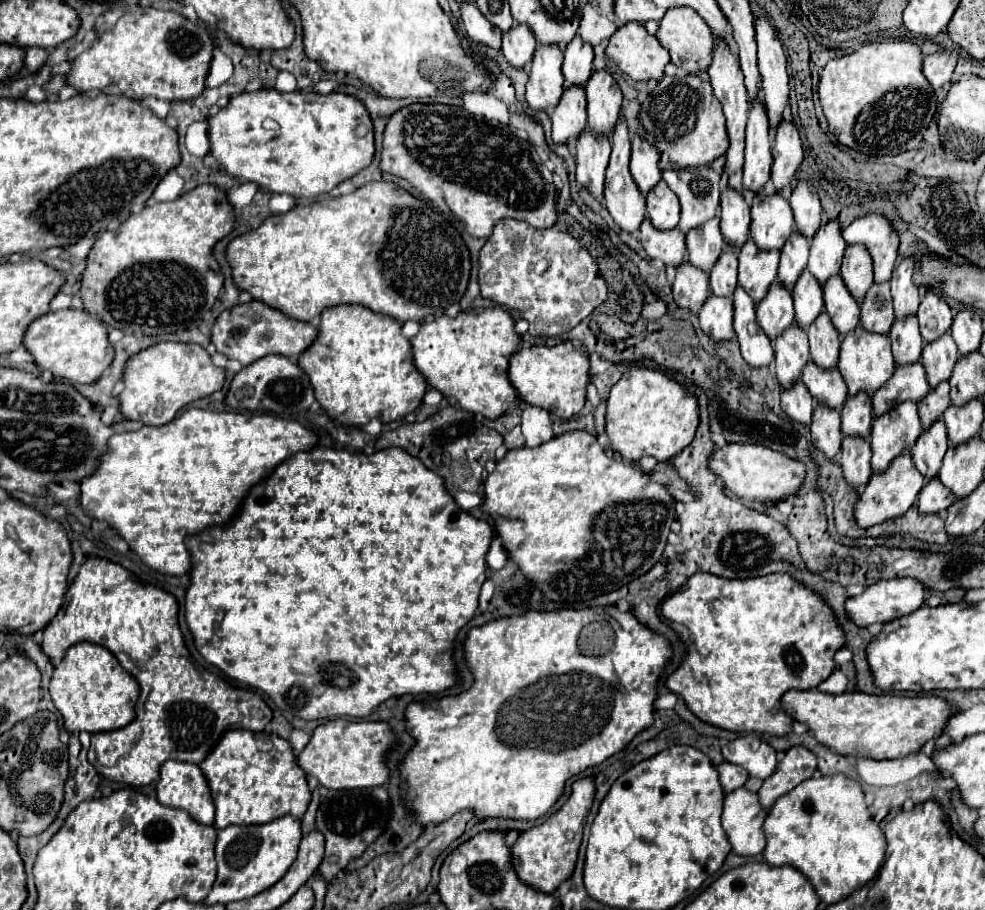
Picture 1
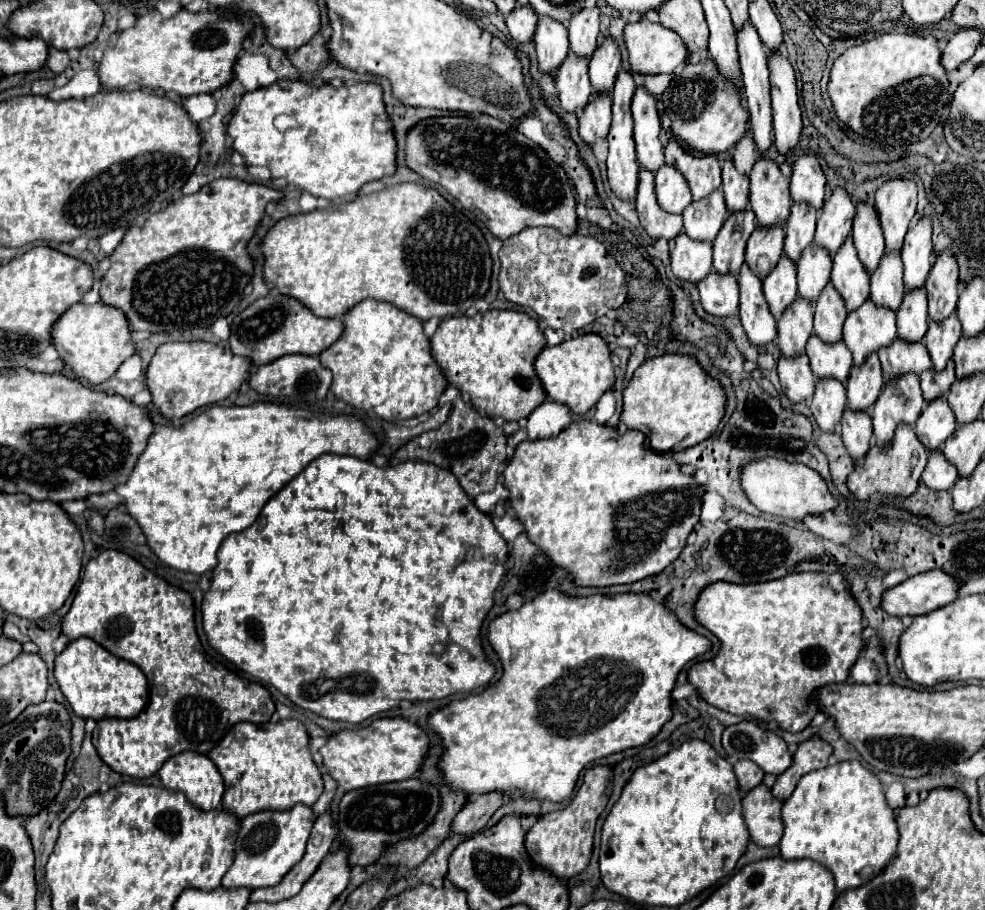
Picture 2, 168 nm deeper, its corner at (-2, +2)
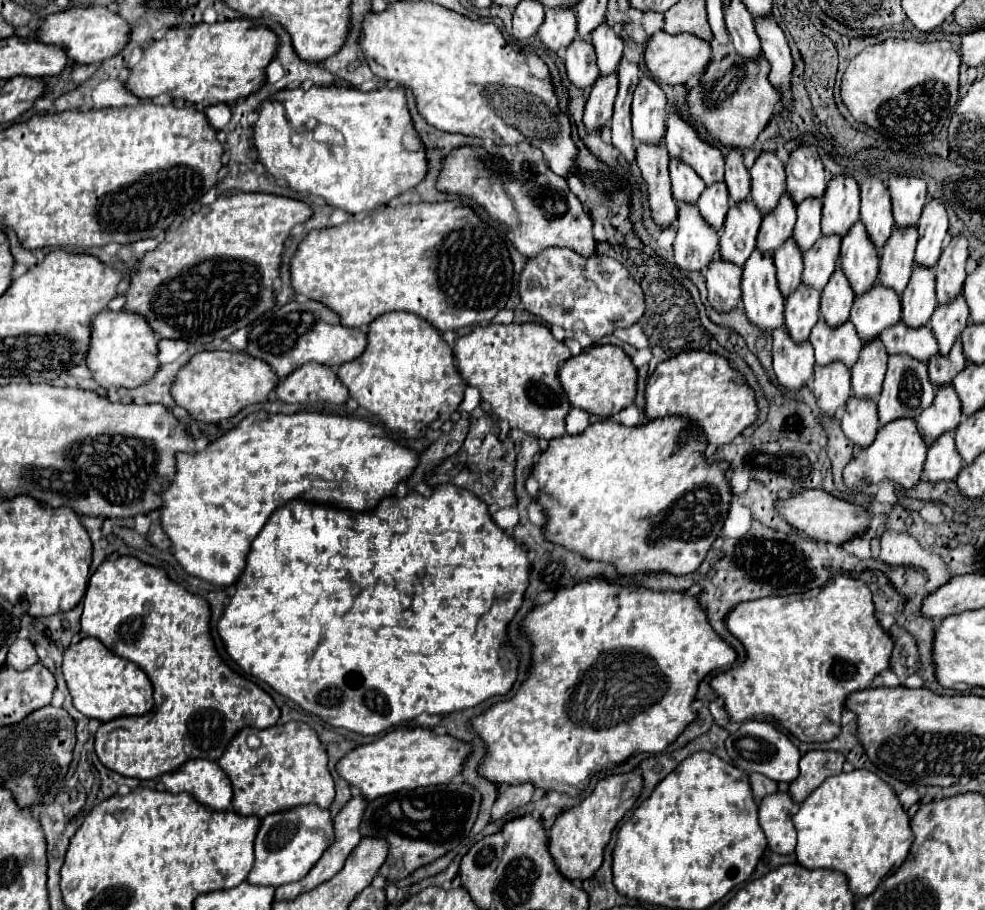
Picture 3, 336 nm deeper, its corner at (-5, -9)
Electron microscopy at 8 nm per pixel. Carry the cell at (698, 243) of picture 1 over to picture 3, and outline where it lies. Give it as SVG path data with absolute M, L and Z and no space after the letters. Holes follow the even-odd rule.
M715 183L707 187L697 201L697 209L715 231L721 231L729 211L729 195L725 183Z

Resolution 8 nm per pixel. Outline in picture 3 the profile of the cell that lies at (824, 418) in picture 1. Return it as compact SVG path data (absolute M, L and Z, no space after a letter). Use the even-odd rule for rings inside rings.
M831 363L829 367L815 367L813 395L817 399L817 411L821 417L835 417L837 409L845 407L851 397L851 375L843 363Z

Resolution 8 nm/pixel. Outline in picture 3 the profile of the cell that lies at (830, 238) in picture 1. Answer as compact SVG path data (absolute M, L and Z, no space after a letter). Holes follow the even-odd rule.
M837 175L823 195L823 235L845 237L859 221L859 185L851 175Z

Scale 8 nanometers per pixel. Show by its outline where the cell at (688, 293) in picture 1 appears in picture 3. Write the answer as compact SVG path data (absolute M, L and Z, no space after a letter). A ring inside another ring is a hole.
M679 203L679 229L675 237L673 259L683 271L703 273L719 251L719 235L703 221L695 205Z

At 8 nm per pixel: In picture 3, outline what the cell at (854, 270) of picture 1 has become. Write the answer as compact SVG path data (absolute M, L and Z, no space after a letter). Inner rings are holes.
M867 177L861 183L861 223L877 253L881 253L893 231L893 215L887 185L877 177Z

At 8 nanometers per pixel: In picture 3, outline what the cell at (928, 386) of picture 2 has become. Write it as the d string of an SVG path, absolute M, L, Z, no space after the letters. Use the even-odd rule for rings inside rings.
M957 341L947 357L935 355L931 359L931 363L927 365L929 367L929 379L935 387L951 385L955 375L959 375L959 371L963 371L963 365L965 365L965 357L963 357L963 349L961 349L961 341Z

